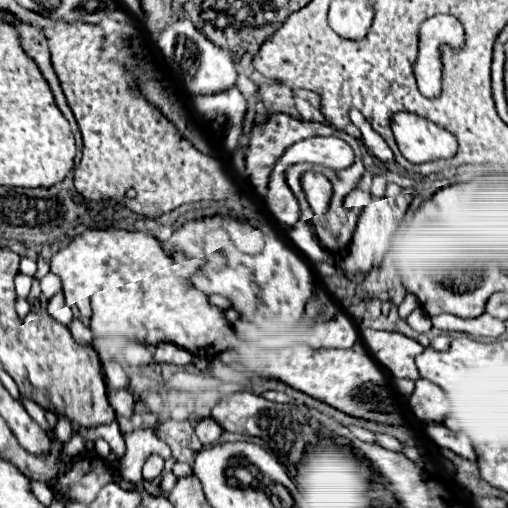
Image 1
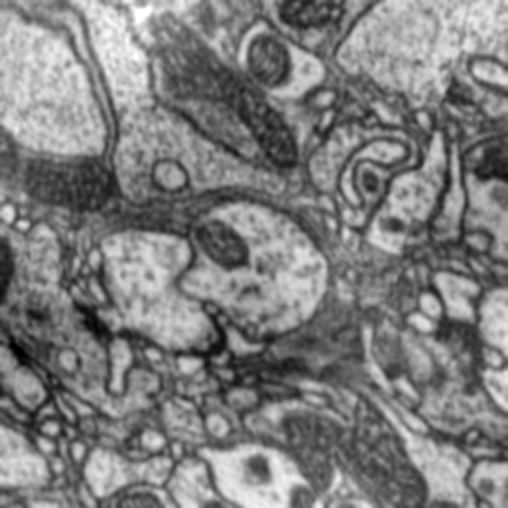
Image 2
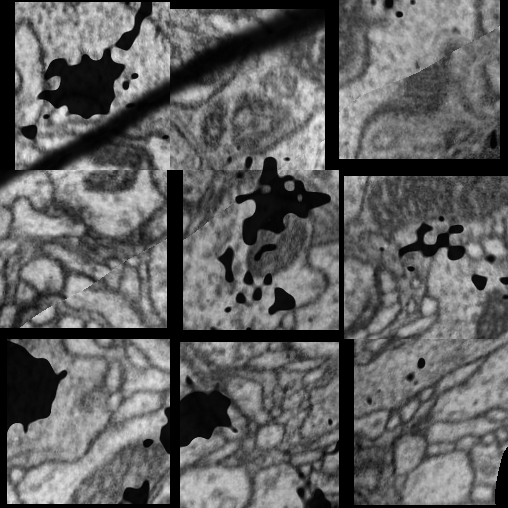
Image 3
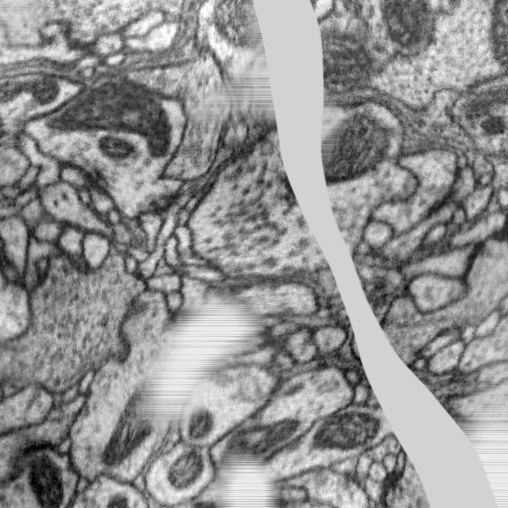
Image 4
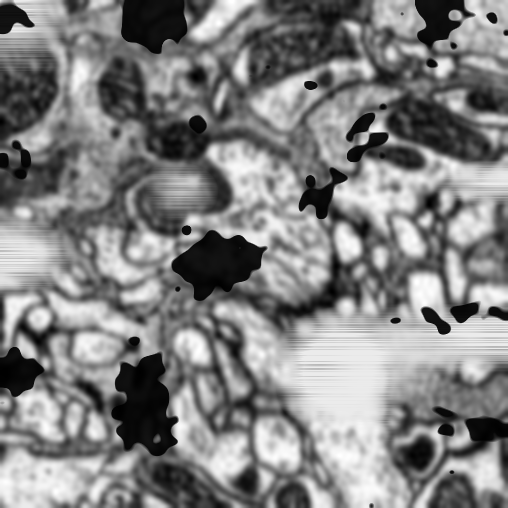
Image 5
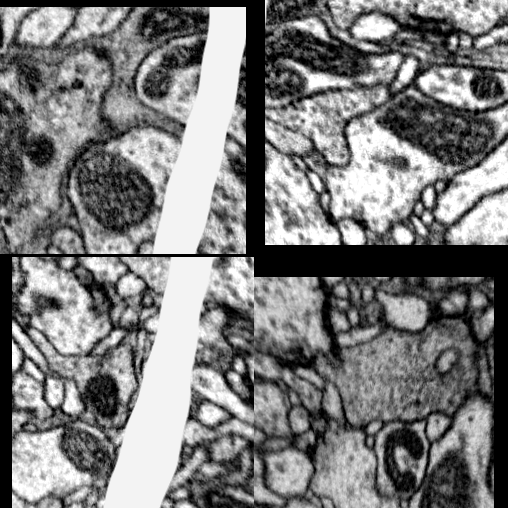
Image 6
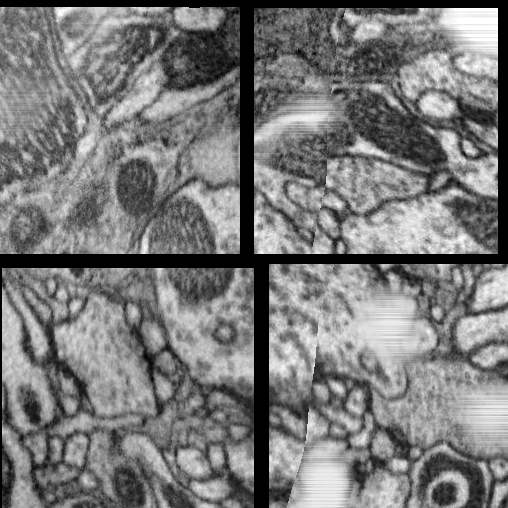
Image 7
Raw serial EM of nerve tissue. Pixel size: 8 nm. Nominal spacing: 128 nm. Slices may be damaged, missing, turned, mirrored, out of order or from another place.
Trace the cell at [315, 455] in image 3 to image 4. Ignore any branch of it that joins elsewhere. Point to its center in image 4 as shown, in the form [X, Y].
[446, 338]

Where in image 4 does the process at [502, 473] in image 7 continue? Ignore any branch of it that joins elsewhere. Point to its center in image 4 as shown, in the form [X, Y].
[28, 406]

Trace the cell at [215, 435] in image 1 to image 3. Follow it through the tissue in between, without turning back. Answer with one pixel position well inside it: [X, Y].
[269, 436]

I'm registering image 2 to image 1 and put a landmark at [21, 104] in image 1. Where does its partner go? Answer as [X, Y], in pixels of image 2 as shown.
[68, 73]

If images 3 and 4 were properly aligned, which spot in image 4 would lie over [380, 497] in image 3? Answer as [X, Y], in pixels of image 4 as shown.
[459, 407]

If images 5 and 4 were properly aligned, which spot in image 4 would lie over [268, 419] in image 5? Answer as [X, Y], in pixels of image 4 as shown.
[232, 374]

